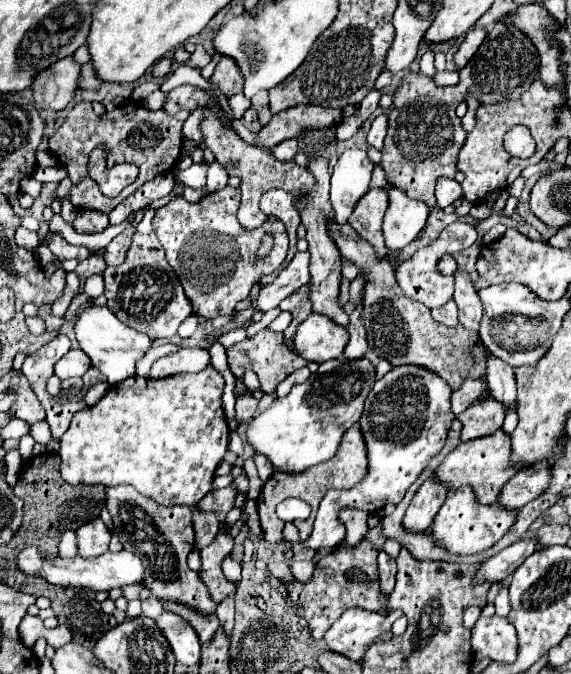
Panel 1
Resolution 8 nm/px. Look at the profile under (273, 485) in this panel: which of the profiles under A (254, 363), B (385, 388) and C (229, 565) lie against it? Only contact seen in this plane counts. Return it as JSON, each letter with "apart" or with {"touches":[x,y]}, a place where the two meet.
{"A":"apart","B":{"touches":[342,488]},"C":"apart"}

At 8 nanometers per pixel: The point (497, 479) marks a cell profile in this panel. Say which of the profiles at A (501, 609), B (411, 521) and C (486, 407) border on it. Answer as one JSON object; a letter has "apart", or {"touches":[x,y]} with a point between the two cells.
{"A":"apart","B":{"touches":[441,482]},"C":{"touches":[481,437]}}

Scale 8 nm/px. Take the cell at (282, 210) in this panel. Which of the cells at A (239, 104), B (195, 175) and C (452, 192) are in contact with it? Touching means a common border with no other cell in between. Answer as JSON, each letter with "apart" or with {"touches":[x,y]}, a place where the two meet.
{"A":"apart","B":"apart","C":"apart"}

